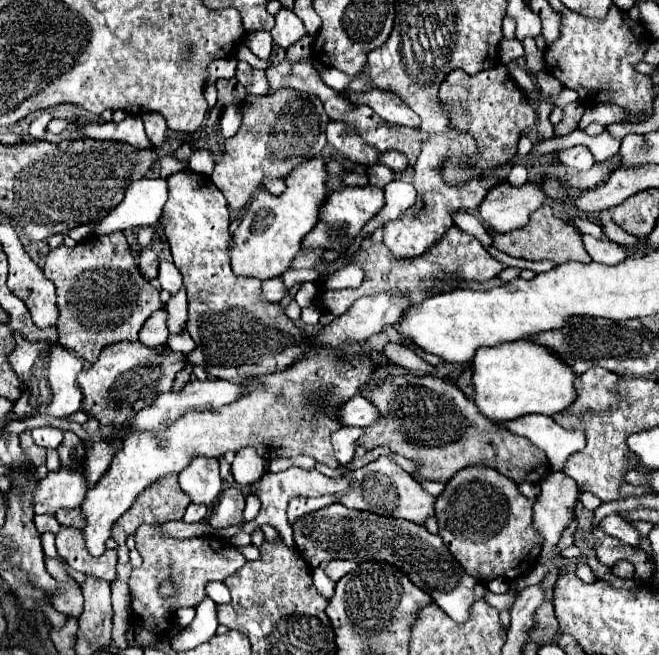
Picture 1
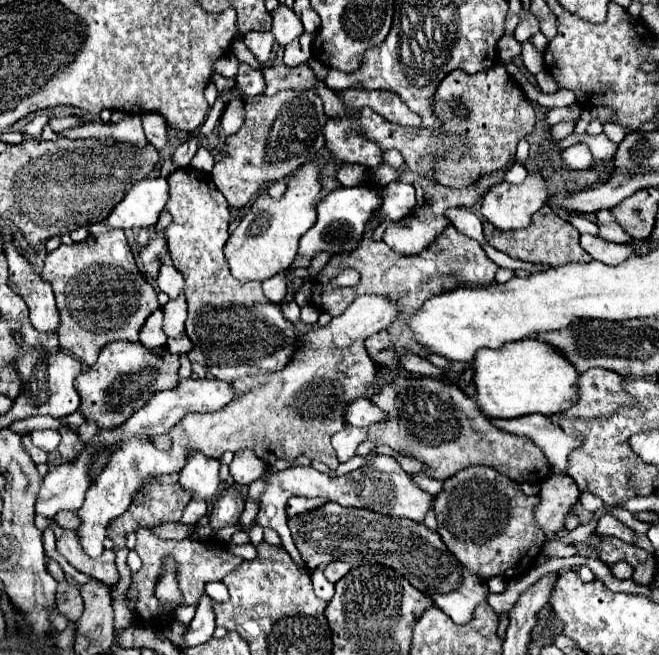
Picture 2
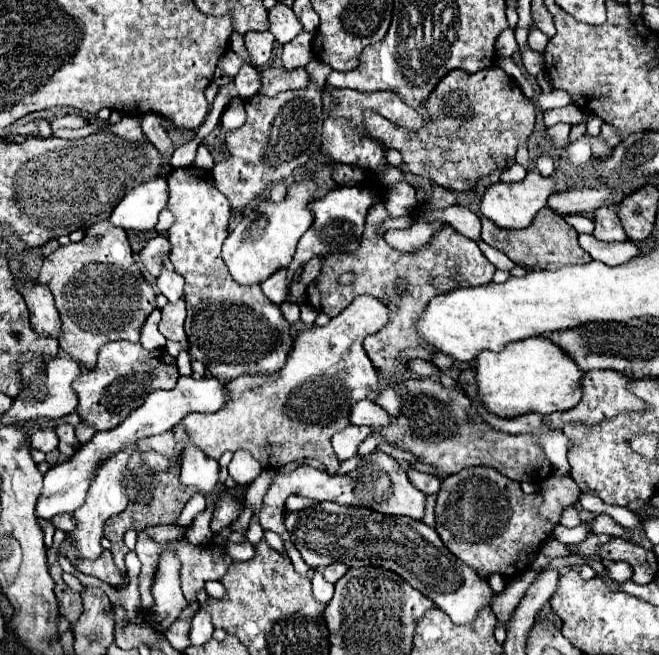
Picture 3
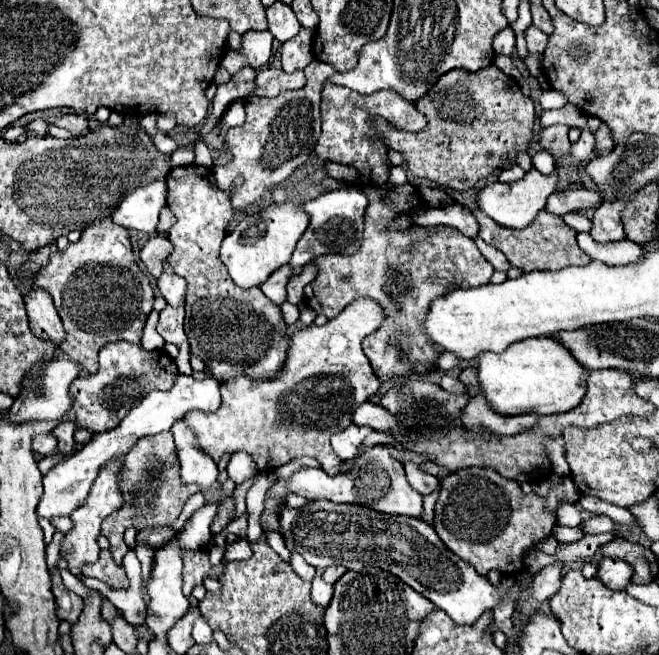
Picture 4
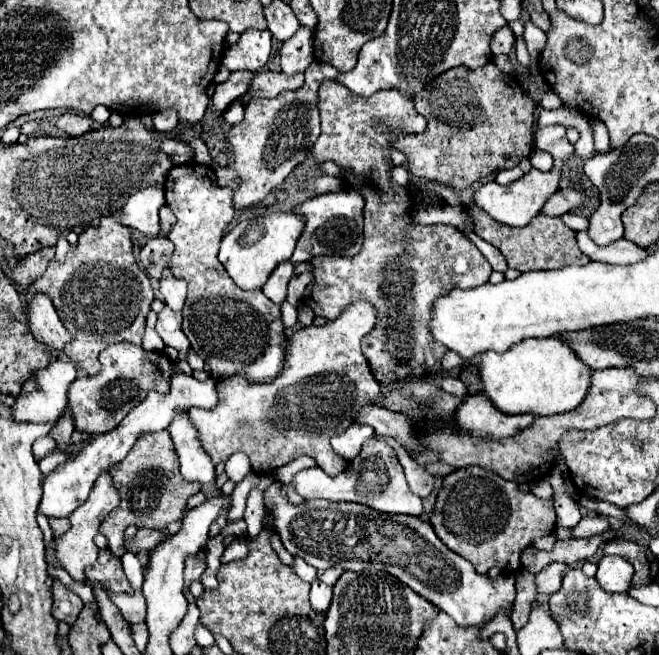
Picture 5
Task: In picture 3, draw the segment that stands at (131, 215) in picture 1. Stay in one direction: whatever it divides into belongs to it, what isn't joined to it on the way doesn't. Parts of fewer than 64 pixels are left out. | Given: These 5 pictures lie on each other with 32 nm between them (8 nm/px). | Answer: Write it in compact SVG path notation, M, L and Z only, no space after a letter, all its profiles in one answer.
M166 178L144 182L136 186L128 196L124 196L124 200L112 212L110 222L124 230L150 232L154 230L158 214L166 206L166 200L168 200Z

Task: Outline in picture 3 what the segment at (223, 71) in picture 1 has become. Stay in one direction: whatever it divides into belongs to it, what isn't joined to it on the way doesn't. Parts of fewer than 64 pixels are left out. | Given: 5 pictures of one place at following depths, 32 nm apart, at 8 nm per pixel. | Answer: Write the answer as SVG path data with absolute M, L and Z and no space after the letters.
M228 50L228 52L226 52L226 56L220 60L218 68L222 68L228 76L236 76L236 72L240 70L240 66L242 66L242 64L244 64L244 60L242 60L236 52Z

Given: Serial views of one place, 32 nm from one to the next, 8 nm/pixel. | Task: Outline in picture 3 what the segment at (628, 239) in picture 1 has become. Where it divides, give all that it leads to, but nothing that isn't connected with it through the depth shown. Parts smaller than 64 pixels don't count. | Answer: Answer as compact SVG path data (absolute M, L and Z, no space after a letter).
M618 204L602 206L600 210L596 210L594 224L596 224L594 238L602 240L602 242L622 242L628 238L620 224L620 218L618 218Z

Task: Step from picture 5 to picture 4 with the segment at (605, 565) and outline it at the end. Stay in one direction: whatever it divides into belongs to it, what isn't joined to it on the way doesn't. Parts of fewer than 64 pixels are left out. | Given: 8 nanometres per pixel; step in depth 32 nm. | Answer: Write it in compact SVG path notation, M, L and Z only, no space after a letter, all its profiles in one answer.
M602 558L598 564L598 578L610 590L624 590L632 578L632 566L620 558Z

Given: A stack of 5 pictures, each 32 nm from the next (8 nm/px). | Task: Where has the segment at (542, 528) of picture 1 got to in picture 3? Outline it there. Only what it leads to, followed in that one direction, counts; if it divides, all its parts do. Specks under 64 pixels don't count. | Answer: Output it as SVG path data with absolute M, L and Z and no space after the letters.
M552 476L544 482L546 490L542 494L544 502L540 508L540 516L550 520L552 526L558 526L560 514L568 504L578 502L580 490L576 488L576 482L570 476Z

